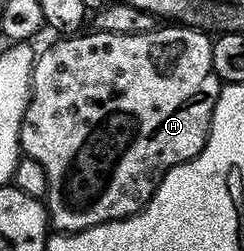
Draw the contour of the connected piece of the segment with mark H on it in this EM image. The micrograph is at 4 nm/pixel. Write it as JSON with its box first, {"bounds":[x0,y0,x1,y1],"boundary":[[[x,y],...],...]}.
{"bounds":[20,24,221,234],"boundary":[[[163,24],[160,28],[153,28],[149,32],[144,34],[114,34],[113,32],[101,32],[95,30],[87,34],[88,32],[79,32],[74,36],[63,36],[55,42],[52,46],[47,46],[42,51],[38,51],[35,59],[35,66],[32,68],[32,82],[31,82],[31,99],[24,114],[24,122],[20,128],[20,144],[22,146],[22,153],[26,157],[32,158],[37,163],[41,164],[41,168],[44,169],[45,176],[47,177],[47,195],[45,197],[45,205],[47,207],[47,213],[51,219],[51,225],[56,231],[66,232],[67,234],[75,234],[79,230],[85,228],[93,228],[94,226],[100,226],[106,222],[118,222],[120,218],[128,218],[131,214],[138,214],[140,210],[146,206],[147,201],[155,195],[155,190],[161,184],[161,180],[175,167],[182,162],[188,162],[193,160],[200,152],[205,148],[207,143],[207,137],[211,131],[211,117],[213,116],[213,108],[217,104],[219,99],[219,91],[221,89],[221,83],[219,77],[215,75],[215,69],[213,68],[213,52],[211,51],[212,39],[208,37],[202,30],[194,30],[191,26],[180,26],[178,24]]]}

